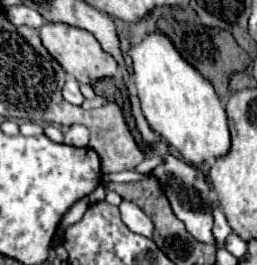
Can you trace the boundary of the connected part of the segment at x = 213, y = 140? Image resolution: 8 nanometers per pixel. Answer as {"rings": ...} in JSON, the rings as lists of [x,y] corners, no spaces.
{"rings":[[[160,33],[148,35],[130,49],[132,57],[132,87],[140,97],[142,113],[150,127],[160,133],[180,155],[192,163],[212,163],[230,151],[230,131],[226,111],[214,87],[174,49],[170,39]]]}

